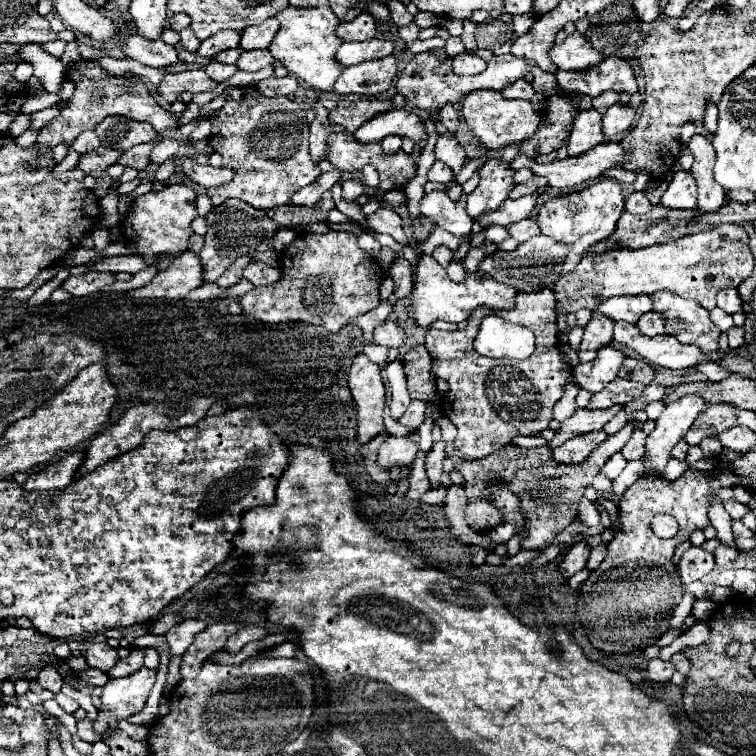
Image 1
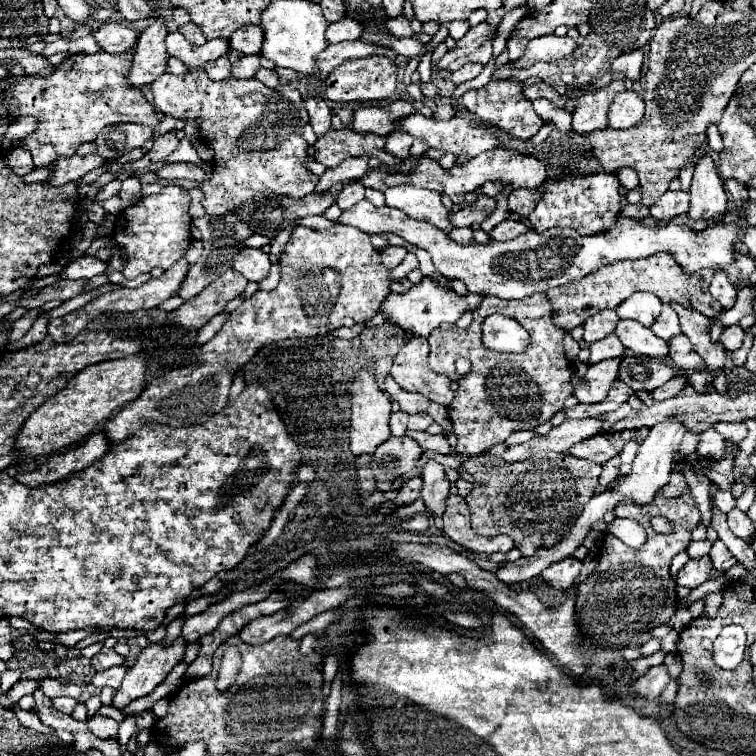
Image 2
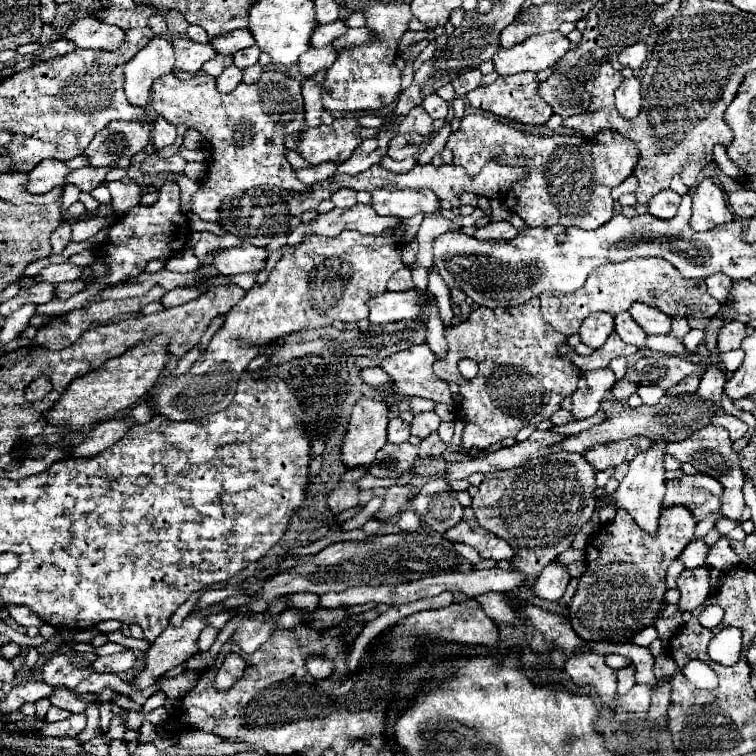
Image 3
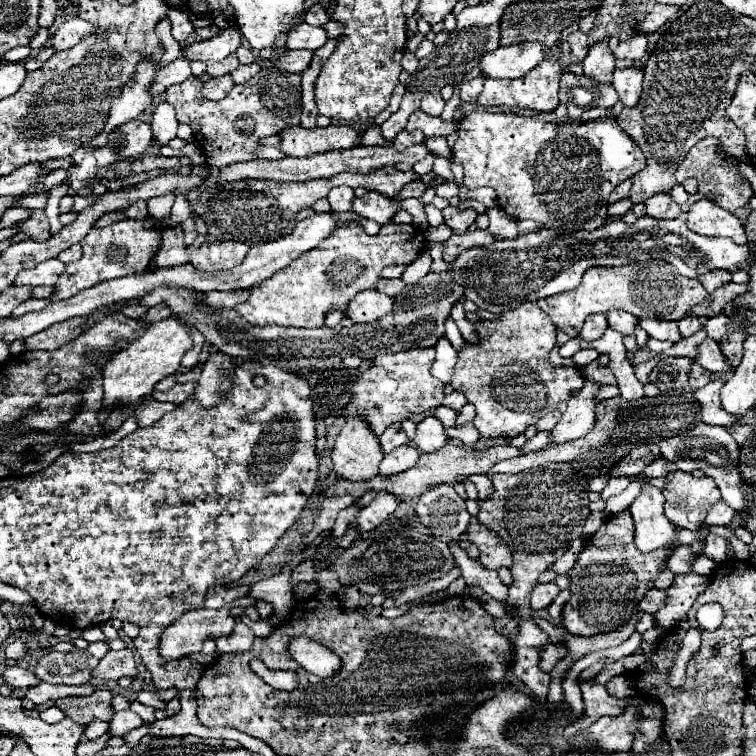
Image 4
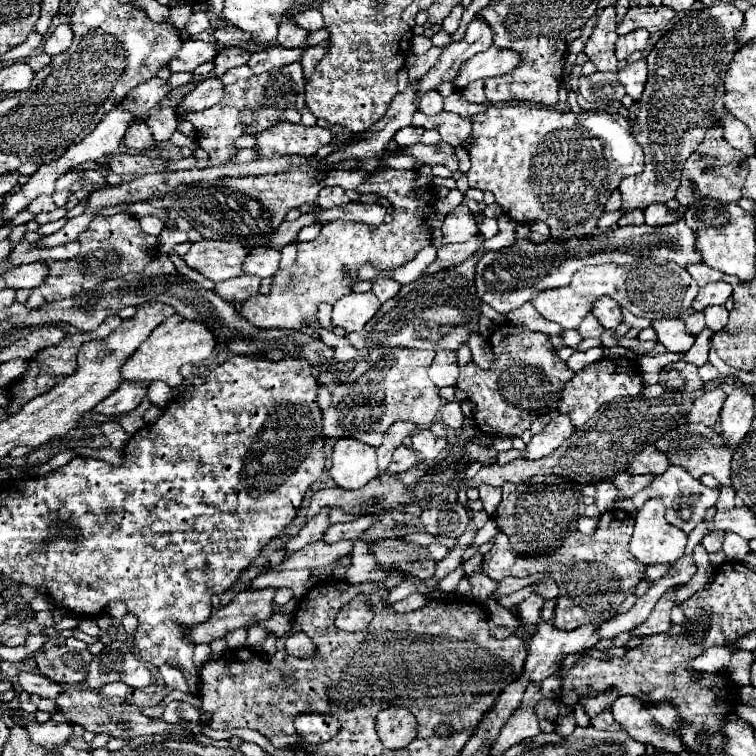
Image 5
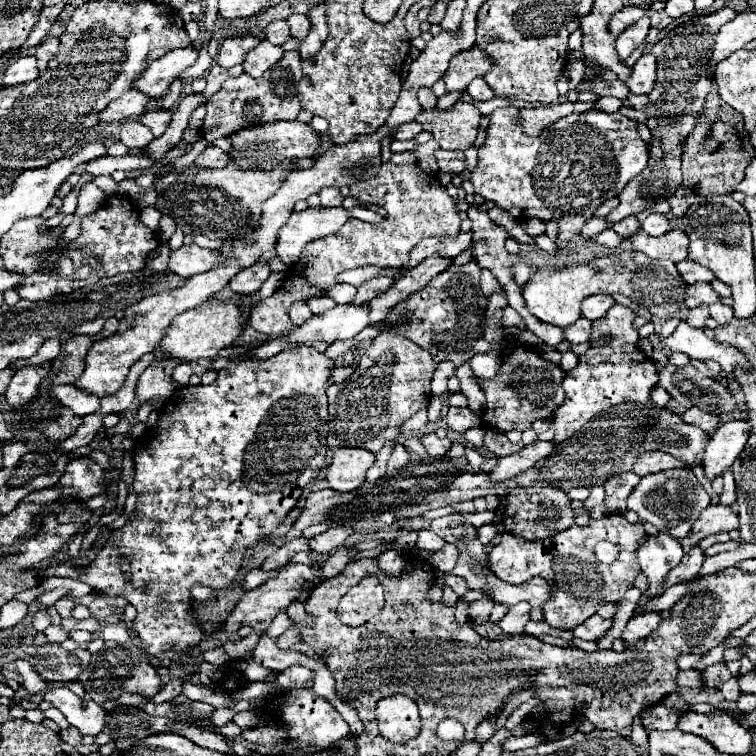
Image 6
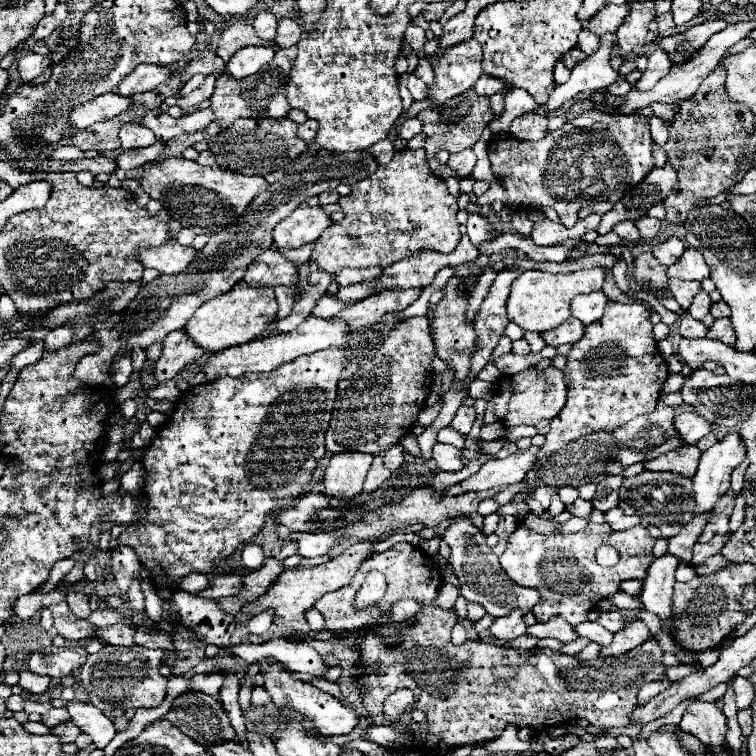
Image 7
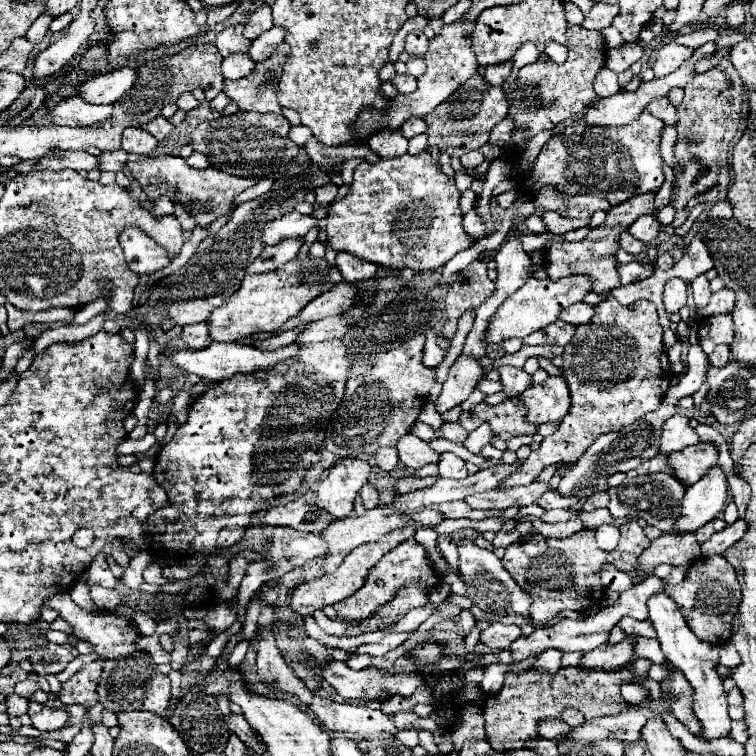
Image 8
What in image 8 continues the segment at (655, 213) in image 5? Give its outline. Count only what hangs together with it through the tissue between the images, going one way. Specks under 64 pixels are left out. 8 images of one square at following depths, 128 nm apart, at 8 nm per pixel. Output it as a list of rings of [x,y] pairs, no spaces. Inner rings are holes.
[[[640,216],[630,228],[630,234],[642,242],[650,242],[656,238],[658,230],[660,230],[660,222],[656,220],[656,216]]]

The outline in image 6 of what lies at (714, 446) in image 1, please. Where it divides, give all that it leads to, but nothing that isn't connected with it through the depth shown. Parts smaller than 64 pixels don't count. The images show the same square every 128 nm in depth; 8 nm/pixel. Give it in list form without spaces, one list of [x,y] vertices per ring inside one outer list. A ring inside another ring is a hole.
[[[668,410],[660,414],[656,422],[652,422],[646,438],[642,442],[642,452],[648,450],[662,450],[680,458],[688,470],[700,462],[700,454],[704,454],[704,446],[708,444],[708,434],[692,424],[678,420],[678,416],[670,414]]]

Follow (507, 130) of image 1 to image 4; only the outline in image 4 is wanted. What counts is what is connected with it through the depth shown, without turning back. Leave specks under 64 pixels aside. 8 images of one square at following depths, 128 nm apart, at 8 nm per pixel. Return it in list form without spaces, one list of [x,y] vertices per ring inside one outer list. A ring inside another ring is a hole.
[[[556,60],[552,62],[542,62],[534,70],[530,70],[526,76],[518,80],[484,80],[484,90],[478,96],[478,104],[488,108],[488,106],[510,106],[510,108],[528,108],[536,112],[554,112],[558,106],[558,82],[562,76],[562,68],[558,66]]]

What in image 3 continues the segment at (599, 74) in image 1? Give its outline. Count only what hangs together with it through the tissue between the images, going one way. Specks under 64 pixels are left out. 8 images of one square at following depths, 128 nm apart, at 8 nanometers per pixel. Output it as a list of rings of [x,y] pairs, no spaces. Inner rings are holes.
[[[642,42],[632,44],[618,54],[618,62],[626,68],[632,68],[632,70],[638,70],[644,60],[646,60],[646,44],[642,44]]]

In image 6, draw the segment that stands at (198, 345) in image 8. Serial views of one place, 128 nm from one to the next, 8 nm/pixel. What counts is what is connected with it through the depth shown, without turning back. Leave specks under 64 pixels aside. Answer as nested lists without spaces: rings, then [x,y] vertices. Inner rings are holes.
[[[152,362],[152,366],[148,366],[142,372],[142,376],[138,378],[136,400],[148,402],[158,396],[170,398],[174,394],[174,386],[170,382],[170,374],[172,374],[174,366],[176,364],[172,364],[172,362]]]

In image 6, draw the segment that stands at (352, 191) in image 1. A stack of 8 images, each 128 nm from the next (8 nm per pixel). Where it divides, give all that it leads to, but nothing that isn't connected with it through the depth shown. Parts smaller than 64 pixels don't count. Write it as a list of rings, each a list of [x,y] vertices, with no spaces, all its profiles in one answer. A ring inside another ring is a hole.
[[[324,188],[324,190],[320,190],[318,196],[320,196],[320,200],[322,200],[322,206],[326,206],[326,208],[342,206],[342,200],[344,200],[344,196],[340,194],[338,188]]]

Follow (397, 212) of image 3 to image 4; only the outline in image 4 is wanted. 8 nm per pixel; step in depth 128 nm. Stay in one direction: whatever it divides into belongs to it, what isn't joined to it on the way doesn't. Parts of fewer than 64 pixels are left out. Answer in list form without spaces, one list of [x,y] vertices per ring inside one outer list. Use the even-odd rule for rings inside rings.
[[[366,192],[362,198],[356,198],[352,210],[362,218],[386,224],[398,210],[402,210],[402,200],[386,198],[380,192]]]

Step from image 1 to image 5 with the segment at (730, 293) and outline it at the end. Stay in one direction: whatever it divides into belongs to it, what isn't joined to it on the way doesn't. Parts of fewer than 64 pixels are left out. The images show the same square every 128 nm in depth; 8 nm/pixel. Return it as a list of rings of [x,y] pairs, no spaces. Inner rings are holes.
[[[692,264],[692,266],[688,266],[686,270],[688,270],[690,276],[698,282],[698,286],[706,286],[706,284],[710,284],[710,282],[718,282],[718,280],[722,280],[722,276],[724,276],[724,274],[720,274],[718,270],[712,270],[712,268],[706,266],[706,264]]]

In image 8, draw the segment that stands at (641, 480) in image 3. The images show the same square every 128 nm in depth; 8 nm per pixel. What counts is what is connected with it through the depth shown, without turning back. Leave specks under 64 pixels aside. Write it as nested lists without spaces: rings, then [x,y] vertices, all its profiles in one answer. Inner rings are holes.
[[[656,592],[650,600],[648,600],[648,612],[650,612],[650,620],[658,632],[658,640],[662,644],[662,652],[666,654],[668,662],[678,668],[680,672],[684,672],[686,680],[692,684],[694,688],[694,712],[698,716],[698,720],[702,722],[702,738],[704,740],[712,740],[712,738],[722,738],[730,732],[730,716],[728,716],[728,706],[726,706],[726,692],[722,688],[722,680],[716,672],[716,664],[718,664],[718,648],[712,644],[704,644],[700,642],[688,628],[684,616],[680,614],[676,602],[664,592]]]

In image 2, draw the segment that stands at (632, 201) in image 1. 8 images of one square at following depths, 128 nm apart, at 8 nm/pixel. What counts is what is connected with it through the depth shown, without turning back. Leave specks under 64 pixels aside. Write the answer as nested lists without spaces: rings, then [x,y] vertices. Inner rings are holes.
[[[626,204],[620,214],[628,218],[646,218],[650,216],[650,208],[644,204]]]

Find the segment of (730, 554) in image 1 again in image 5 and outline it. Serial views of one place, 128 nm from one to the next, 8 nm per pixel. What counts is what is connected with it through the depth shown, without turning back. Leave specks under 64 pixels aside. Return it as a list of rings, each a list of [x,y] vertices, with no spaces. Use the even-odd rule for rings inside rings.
[[[714,530],[712,534],[706,534],[702,538],[702,544],[704,544],[706,552],[718,552],[718,550],[722,550],[722,540],[724,540],[724,534]]]

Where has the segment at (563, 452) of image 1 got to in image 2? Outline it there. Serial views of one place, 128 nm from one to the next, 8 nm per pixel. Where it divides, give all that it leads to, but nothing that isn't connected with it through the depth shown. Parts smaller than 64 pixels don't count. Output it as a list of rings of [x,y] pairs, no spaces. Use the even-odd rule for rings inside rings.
[[[622,430],[618,434],[596,434],[592,438],[586,438],[584,442],[578,442],[568,450],[568,454],[584,460],[592,460],[596,464],[606,464],[610,458],[620,454],[622,446],[634,438],[632,430]]]

